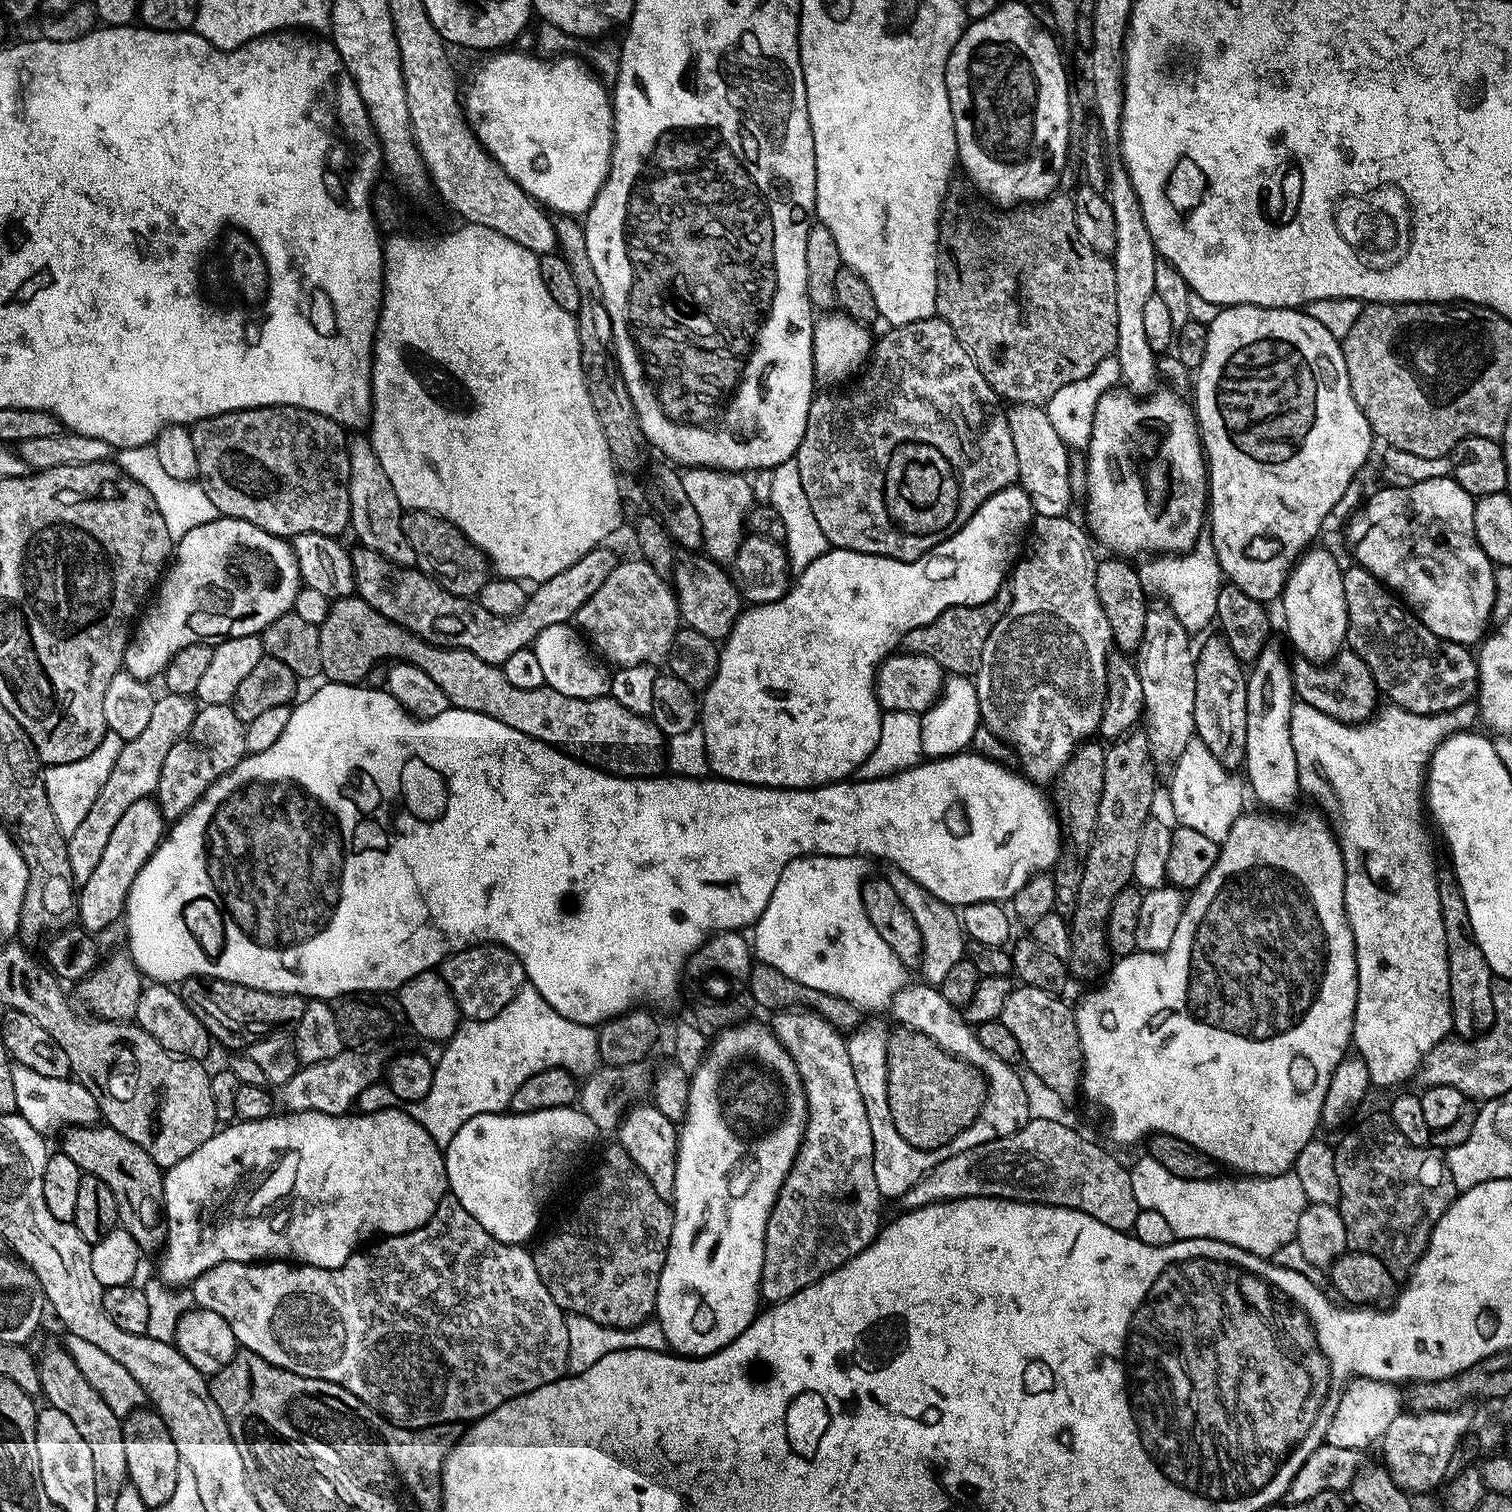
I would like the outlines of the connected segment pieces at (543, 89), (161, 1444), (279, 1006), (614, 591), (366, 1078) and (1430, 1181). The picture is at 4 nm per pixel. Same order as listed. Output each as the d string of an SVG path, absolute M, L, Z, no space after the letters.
M500 50L492 56L472 77L469 78L469 88L466 87L462 92L462 103L464 106L464 115L470 121L472 132L476 135L476 140L488 152L488 155L496 161L498 167L504 171L515 184L525 192L526 195L532 197L537 204L543 206L549 213L559 214L561 216L583 217L594 202L594 198L598 198L598 194L602 190L602 186L608 177L610 170L610 162L612 161L612 139L614 138L614 122L612 121L612 97L609 89L606 87L599 75L593 74L583 64L582 61L576 60L575 55L557 56L555 58L541 58L539 55L528 56L524 50Z
M137 1410L123 1417L124 1441L126 1442L126 1466L128 1467L128 1483L138 1490L142 1502L150 1510L167 1502L170 1494L174 1494L174 1485L178 1482L178 1466L180 1455L178 1446L174 1446L174 1438L166 1426L166 1422L155 1410Z
M192 976L179 985L178 991L198 1022L206 1026L213 1041L220 1043L221 1040L226 1047L234 1048L230 1050L244 1050L264 1036L295 1029L296 1024L302 1022L308 1005L308 1000L298 994L254 990L213 976Z
M643 558L635 559L617 563L610 578L590 594L575 618L579 631L590 641L591 647L612 666L655 665L656 660L663 661L682 624L676 594L669 581Z
M345 1050L326 1062L301 1066L294 1078L282 1086L284 1104L288 1107L285 1109L292 1112L321 1112L331 1116L345 1115L357 1103L359 1095L385 1075L385 1057L368 1051L372 1050Z
M1387 1114L1368 1116L1357 1128L1351 1128L1334 1144L1334 1170L1338 1170L1340 1191L1338 1207L1346 1226L1348 1248L1378 1258L1393 1274L1407 1274L1426 1250L1438 1218L1446 1214L1458 1195L1456 1183L1448 1169L1448 1161L1431 1146L1419 1148L1406 1142L1406 1138L1402 1138L1402 1134L1398 1134L1392 1124L1392 1117Z

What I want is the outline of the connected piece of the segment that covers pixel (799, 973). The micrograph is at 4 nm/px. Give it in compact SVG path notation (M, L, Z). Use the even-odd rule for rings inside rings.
M831 854L799 856L797 860L791 860L782 870L766 910L754 925L756 937L751 937L750 944L755 959L766 966L774 966L774 970L782 970L786 978L794 978L794 982L802 982L802 986L810 986L810 990L822 990L861 1010L887 1009L909 983L910 972L898 962L898 954L886 946L882 934L870 926L870 918L866 918L862 890L870 876L868 864L863 856Z

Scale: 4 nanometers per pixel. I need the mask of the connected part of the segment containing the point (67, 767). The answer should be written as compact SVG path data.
M105 732L102 742L94 746L86 758L78 758L78 762L65 764L49 764L43 769L46 798L50 798L50 810L54 810L54 822L58 822L58 830L66 838L78 830L78 826L86 818L90 806L94 806L94 798L98 798L98 790L106 786L106 778L110 778L110 770L114 770L114 762L118 762L118 754L122 754L124 745L122 737L113 732Z

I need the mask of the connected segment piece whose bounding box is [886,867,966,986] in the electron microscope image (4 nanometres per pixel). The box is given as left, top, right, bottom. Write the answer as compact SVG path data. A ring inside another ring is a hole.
M889 867L887 871L886 878L890 886L894 886L898 898L902 898L902 906L906 906L910 914L914 914L914 922L918 922L918 930L922 933L924 949L918 969L919 975L924 975L921 977L927 983L939 986L946 978L946 974L950 974L950 969L966 956L966 937L964 927L960 925L960 913L953 905L934 898L925 888L918 886L918 882L910 878L910 874L894 867Z

